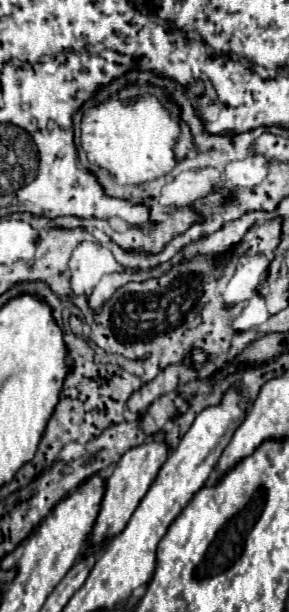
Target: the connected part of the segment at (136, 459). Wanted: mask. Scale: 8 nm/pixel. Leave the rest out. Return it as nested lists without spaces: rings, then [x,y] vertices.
[[[150,438],[150,442],[144,442],[136,448],[130,448],[122,460],[116,464],[112,476],[106,480],[106,492],[104,492],[104,500],[102,500],[102,508],[100,508],[100,514],[98,514],[98,520],[94,524],[94,530],[92,530],[92,538],[90,538],[90,544],[98,544],[102,542],[106,536],[116,536],[124,526],[126,522],[130,520],[132,512],[136,510],[136,506],[140,504],[140,500],[144,498],[144,494],[148,492],[150,484],[154,482],[160,466],[164,464],[164,460],[170,456],[170,448],[166,442],[156,442]]]

